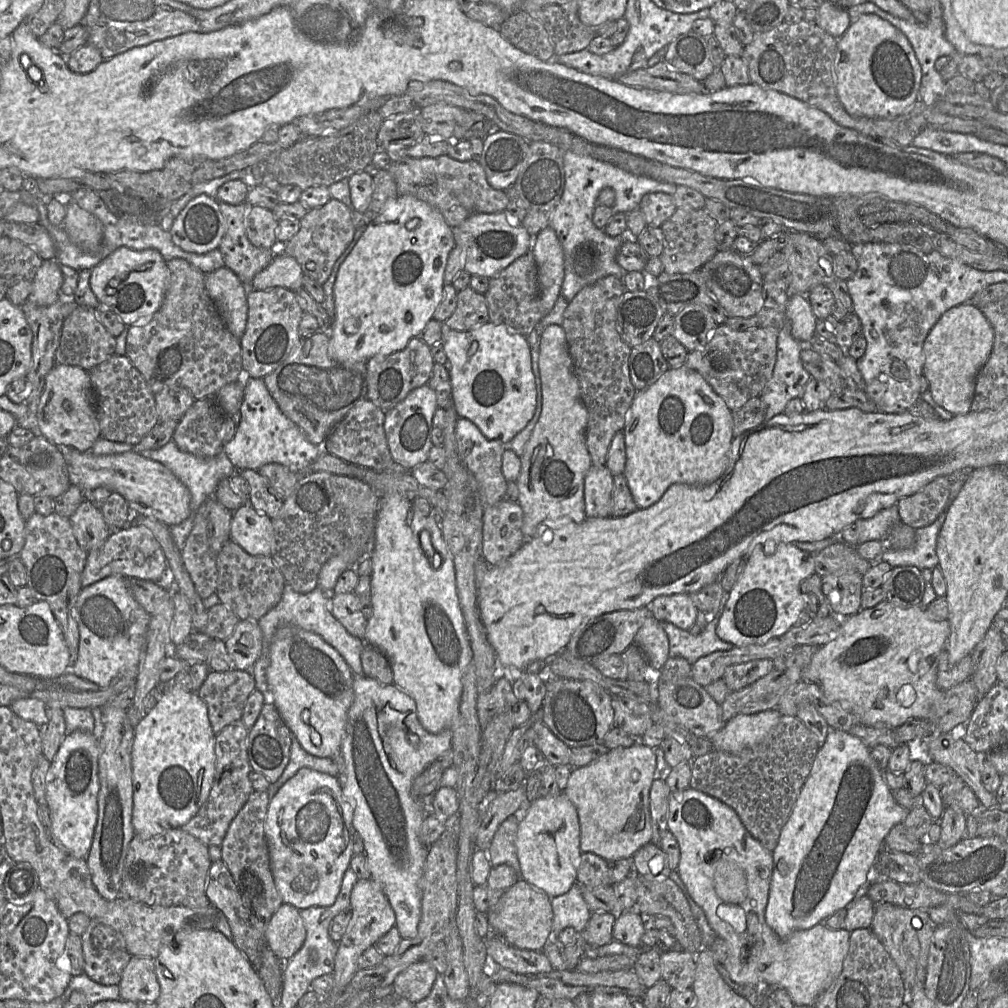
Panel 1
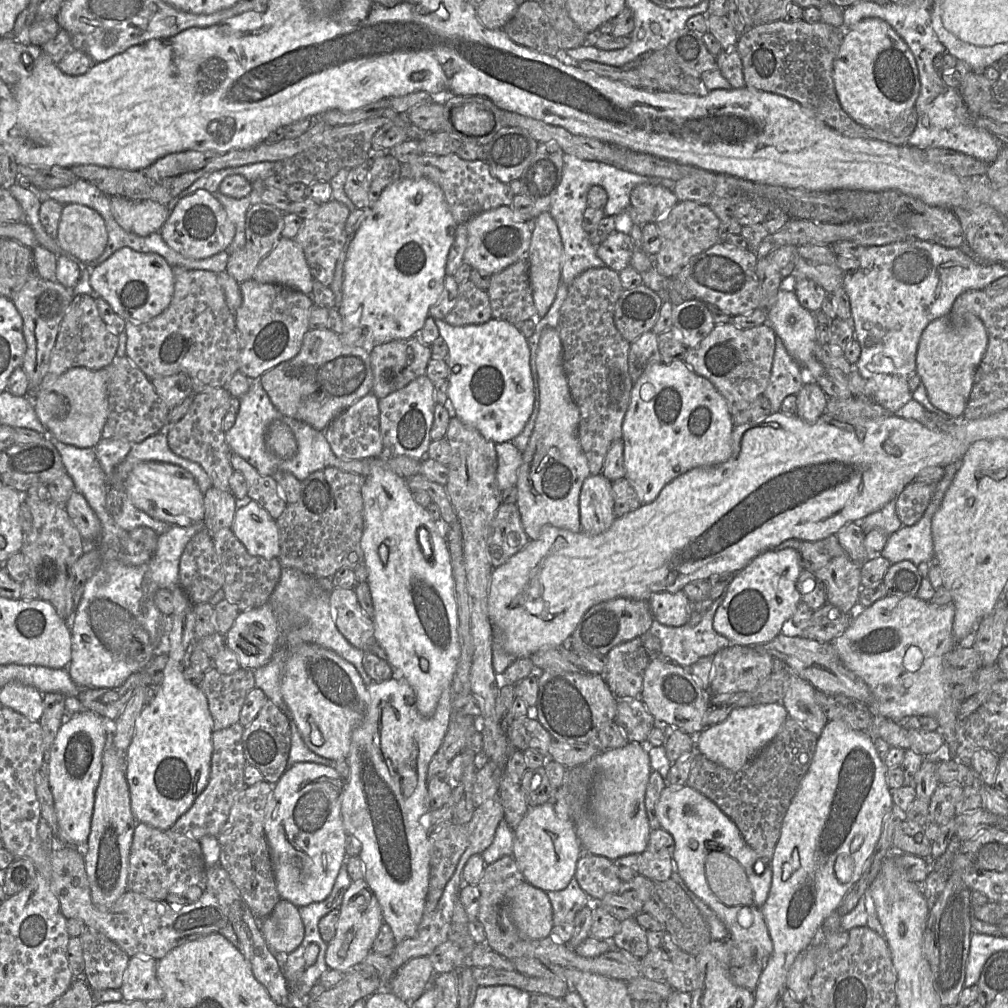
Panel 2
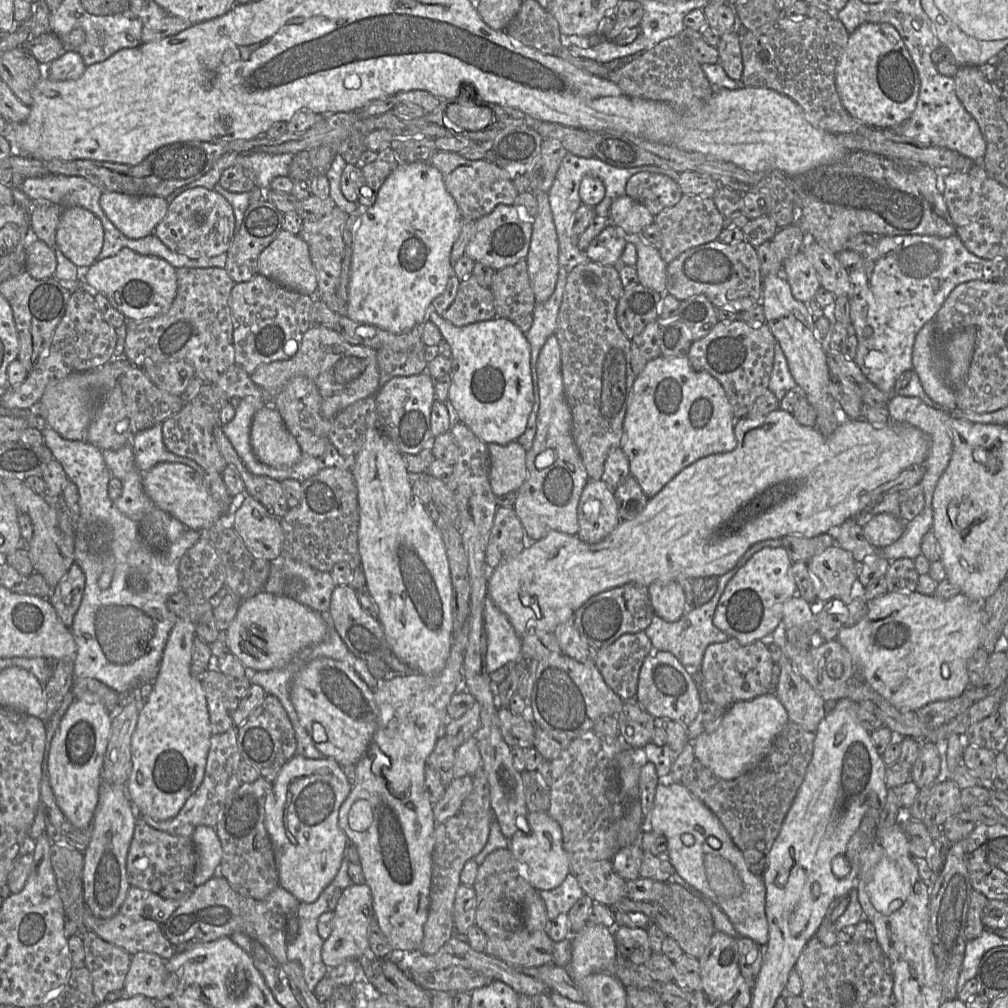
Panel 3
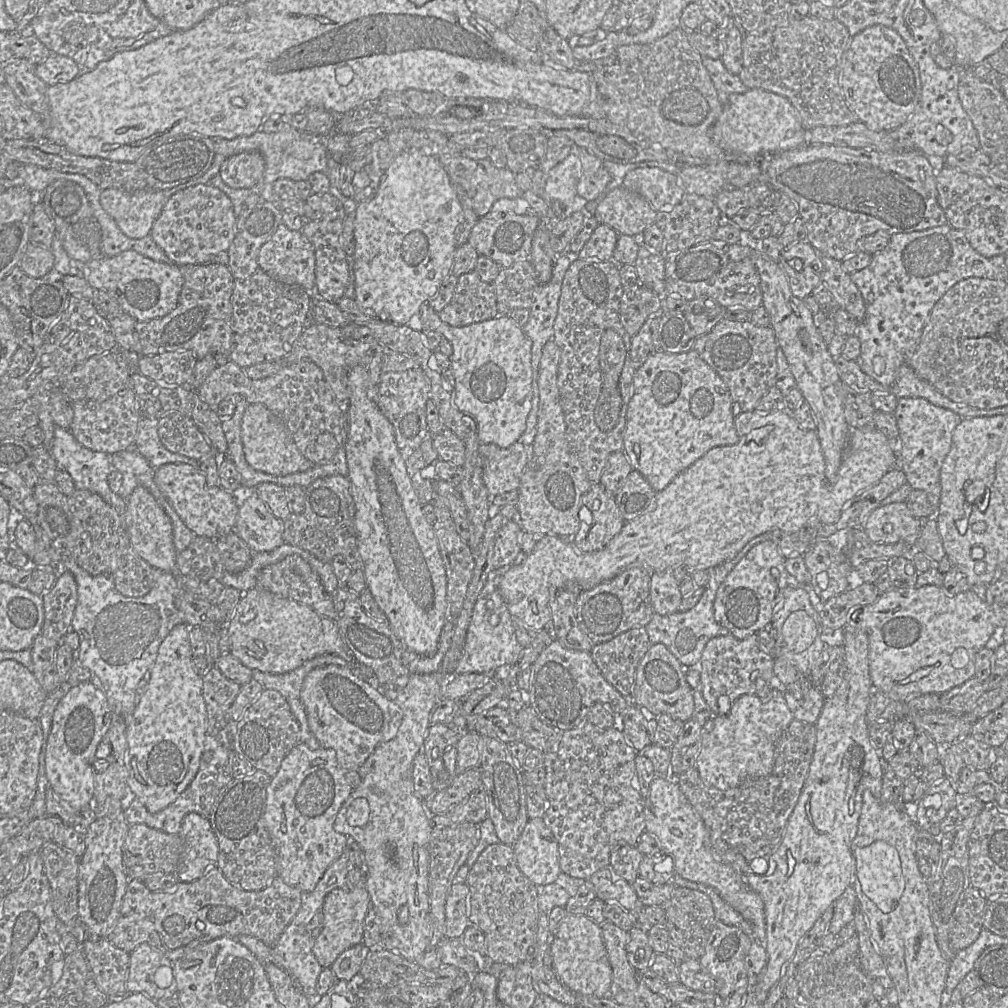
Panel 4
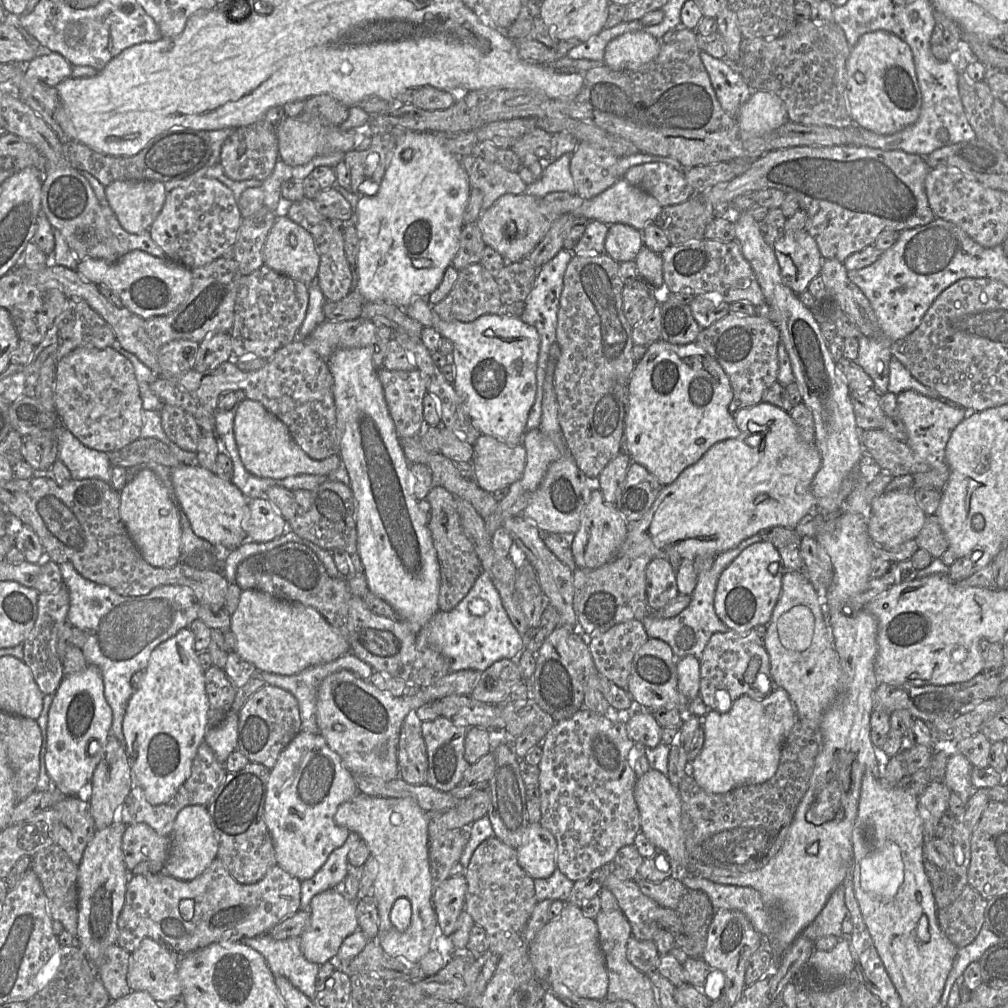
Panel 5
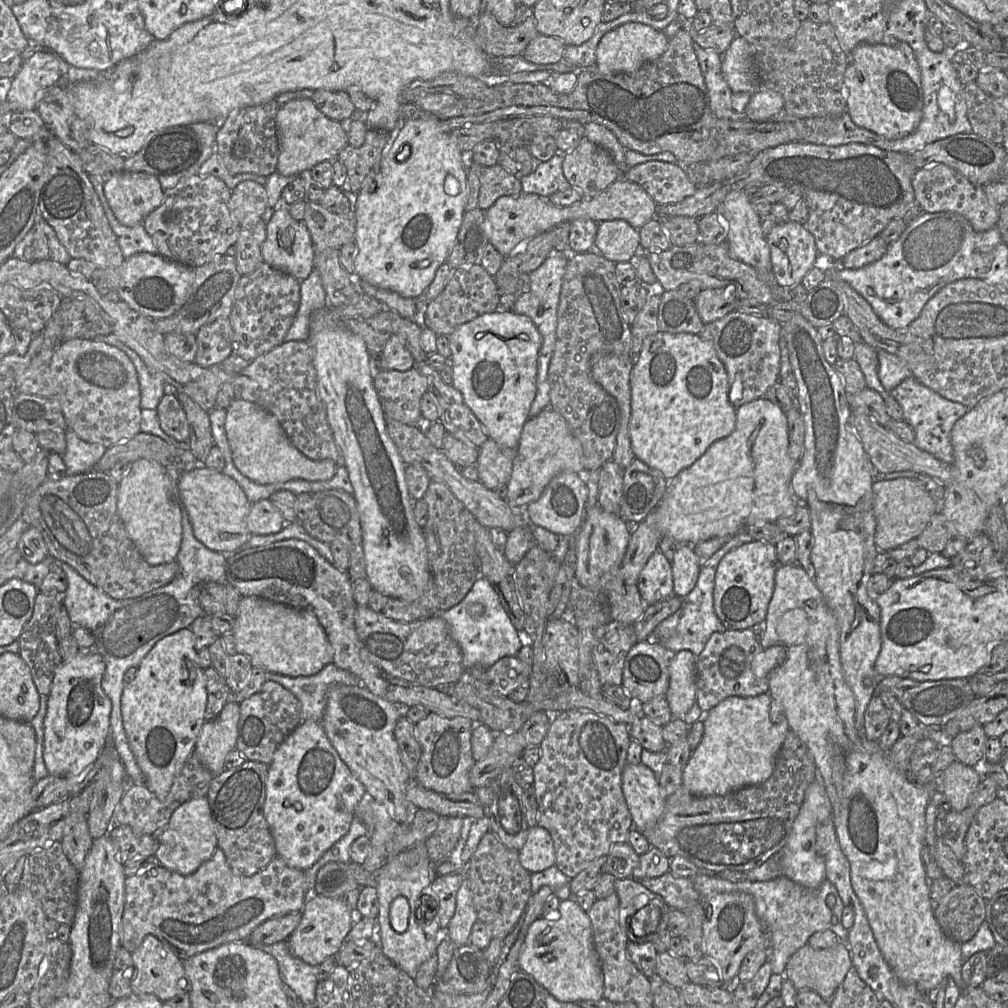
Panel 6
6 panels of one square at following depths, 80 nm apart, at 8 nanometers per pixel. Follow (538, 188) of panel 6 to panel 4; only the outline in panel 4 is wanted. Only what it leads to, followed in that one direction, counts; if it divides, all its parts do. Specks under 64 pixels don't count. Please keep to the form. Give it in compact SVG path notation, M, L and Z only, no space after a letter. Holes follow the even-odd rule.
M570 153L563 161L554 166L547 174L544 197L548 201L559 201L564 207L564 217L575 211L582 211L578 205L577 186L581 173L579 157Z

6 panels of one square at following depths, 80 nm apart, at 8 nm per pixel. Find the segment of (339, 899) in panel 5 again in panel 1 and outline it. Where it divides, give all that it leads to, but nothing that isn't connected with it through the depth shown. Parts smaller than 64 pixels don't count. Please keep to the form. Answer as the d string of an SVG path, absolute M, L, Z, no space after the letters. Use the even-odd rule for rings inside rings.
M373 879L358 880L350 895L352 917L349 925L337 943L338 949L334 962L334 986L332 991L341 991L353 978L358 970L358 961L361 954L395 927L396 917L386 895L379 883Z

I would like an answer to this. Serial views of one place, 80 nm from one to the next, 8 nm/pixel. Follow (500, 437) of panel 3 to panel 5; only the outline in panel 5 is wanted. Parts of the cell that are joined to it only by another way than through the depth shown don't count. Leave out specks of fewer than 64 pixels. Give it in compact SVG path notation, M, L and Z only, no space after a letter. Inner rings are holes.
M417 299L404 309L423 327L435 329L453 345L455 364L453 387L460 396L473 425L482 435L489 435L515 447L522 443L526 424L536 396L536 369L540 336L535 327L506 314L486 314L463 323L444 321L426 299Z

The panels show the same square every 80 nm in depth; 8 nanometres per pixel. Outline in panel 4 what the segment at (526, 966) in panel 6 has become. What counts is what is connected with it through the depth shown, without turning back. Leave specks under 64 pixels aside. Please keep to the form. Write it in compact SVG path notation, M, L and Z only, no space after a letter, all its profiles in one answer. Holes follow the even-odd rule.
M567 913L552 933L551 954L557 977L572 992L597 998L609 997L612 968L600 925L584 914Z

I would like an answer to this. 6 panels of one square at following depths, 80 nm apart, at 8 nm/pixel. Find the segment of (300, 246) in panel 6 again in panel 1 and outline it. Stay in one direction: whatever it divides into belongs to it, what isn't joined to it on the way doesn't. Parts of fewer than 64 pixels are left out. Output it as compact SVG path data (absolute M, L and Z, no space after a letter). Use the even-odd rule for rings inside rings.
M276 254L270 264L257 273L251 282L255 290L284 287L292 291L303 288L303 271L299 263L287 254Z

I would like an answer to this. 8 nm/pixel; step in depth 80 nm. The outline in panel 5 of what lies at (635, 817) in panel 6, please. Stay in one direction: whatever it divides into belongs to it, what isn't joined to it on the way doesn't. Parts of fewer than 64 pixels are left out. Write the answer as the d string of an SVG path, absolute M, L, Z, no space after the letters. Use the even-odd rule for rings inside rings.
M650 769L637 778L634 797L639 809L640 830L657 850L666 853L676 867L677 874L688 874L688 865L692 859L685 847L685 835L682 827L682 802L679 789L674 787L667 776Z

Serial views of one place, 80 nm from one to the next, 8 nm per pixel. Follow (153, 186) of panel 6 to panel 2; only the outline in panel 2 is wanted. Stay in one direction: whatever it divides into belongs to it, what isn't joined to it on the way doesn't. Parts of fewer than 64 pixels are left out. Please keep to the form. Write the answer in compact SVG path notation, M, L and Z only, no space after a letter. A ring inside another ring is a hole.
M112 196L110 206L116 222L124 230L139 236L160 231L169 216L166 206L152 200Z

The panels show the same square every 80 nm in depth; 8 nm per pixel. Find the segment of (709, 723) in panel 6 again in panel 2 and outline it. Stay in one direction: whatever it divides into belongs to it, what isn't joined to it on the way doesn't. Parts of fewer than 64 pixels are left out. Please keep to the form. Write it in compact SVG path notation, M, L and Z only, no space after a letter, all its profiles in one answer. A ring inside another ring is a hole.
M781 703L736 708L726 720L694 735L694 749L712 762L738 771L773 740L787 718L788 713Z

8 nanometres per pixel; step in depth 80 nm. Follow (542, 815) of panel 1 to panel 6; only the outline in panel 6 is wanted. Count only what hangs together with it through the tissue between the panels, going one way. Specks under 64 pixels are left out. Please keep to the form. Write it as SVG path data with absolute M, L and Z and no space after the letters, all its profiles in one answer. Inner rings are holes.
M535 826L529 828L526 842L519 851L521 865L529 872L541 872L556 863L555 849L548 830Z

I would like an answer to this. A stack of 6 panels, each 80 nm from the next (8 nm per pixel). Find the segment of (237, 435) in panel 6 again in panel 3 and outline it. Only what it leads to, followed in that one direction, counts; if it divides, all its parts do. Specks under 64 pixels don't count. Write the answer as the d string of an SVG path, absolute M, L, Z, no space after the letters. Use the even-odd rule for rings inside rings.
M267 404L255 413L250 442L256 458L274 468L291 467L302 455L295 437L271 404Z

